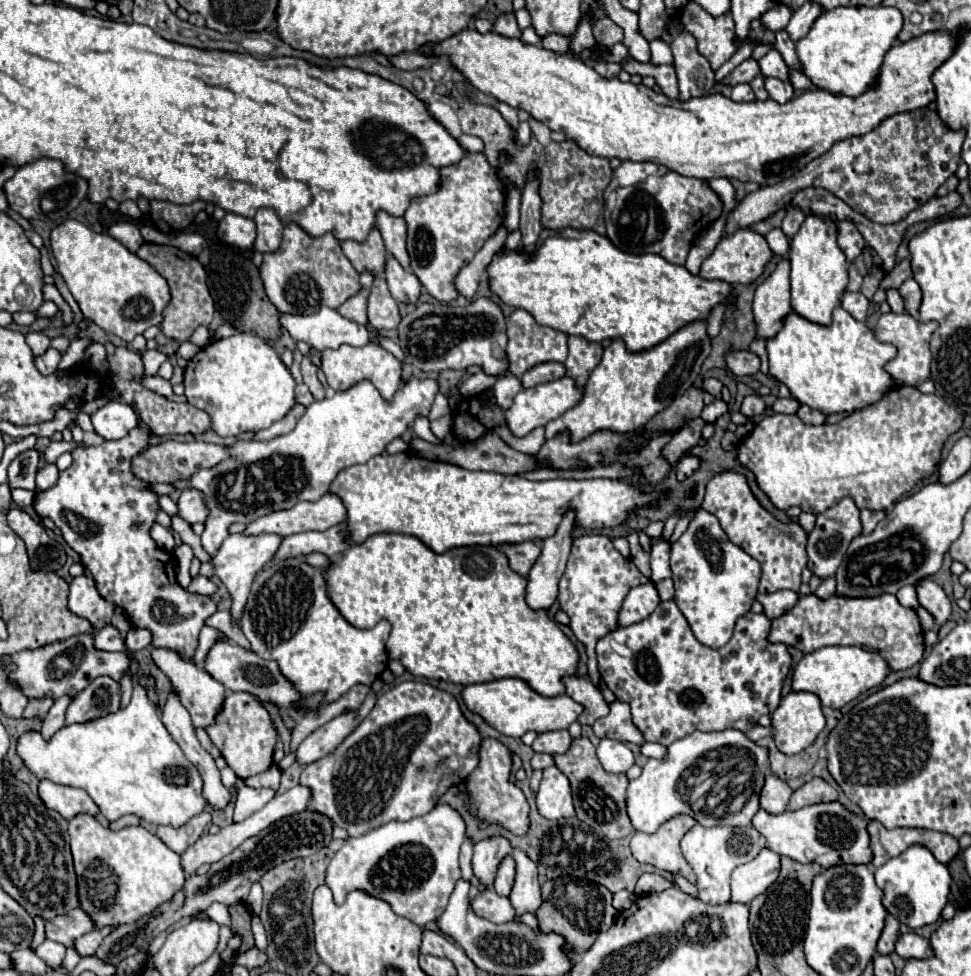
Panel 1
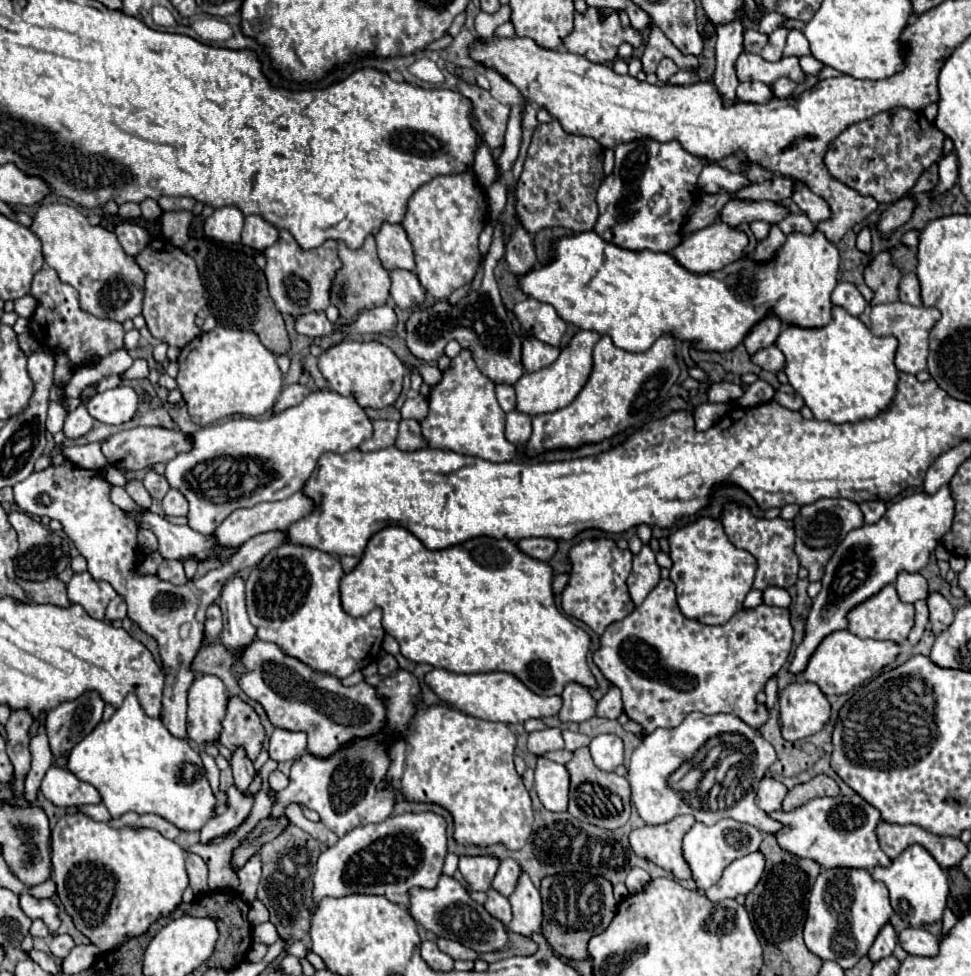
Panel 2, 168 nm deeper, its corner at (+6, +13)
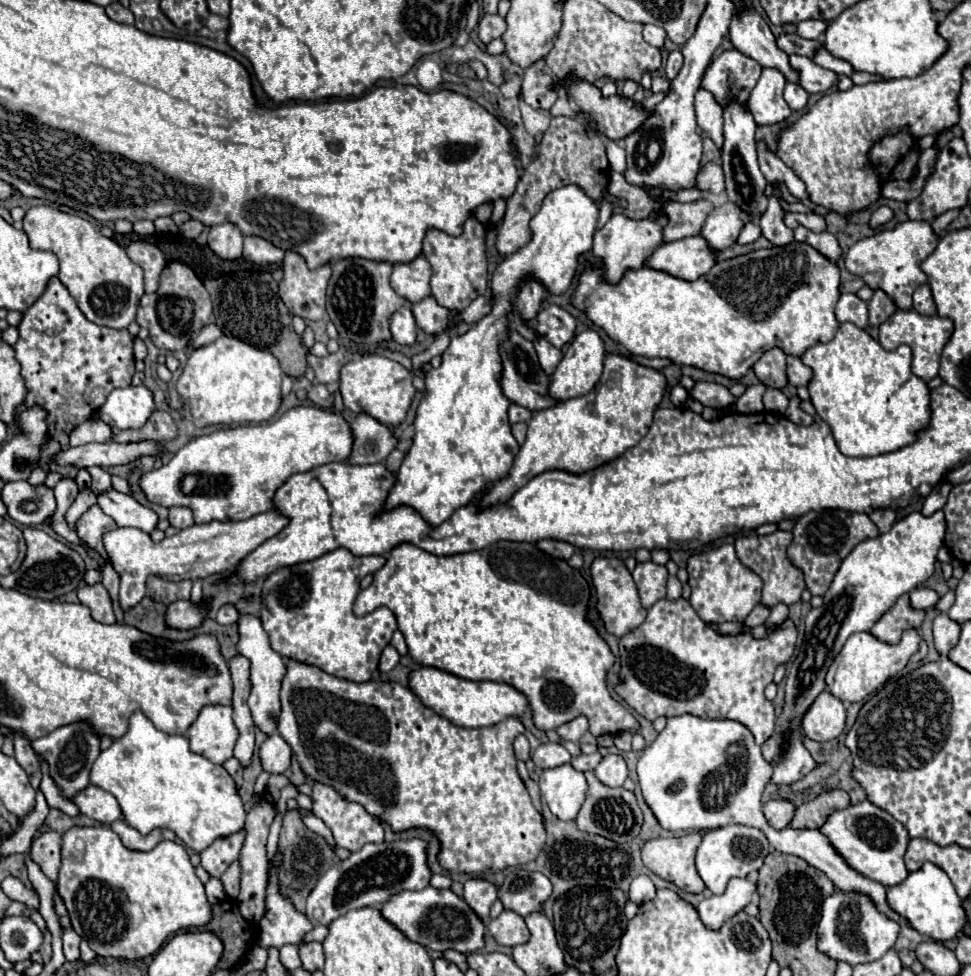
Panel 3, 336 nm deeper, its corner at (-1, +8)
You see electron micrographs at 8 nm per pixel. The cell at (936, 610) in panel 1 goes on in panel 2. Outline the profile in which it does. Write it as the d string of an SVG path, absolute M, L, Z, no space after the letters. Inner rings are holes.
M929 593L929 597L925 599L929 605L929 621L933 625L933 633L939 635L941 631L945 631L951 621L953 621L953 607L949 605L949 601L941 595L941 593Z

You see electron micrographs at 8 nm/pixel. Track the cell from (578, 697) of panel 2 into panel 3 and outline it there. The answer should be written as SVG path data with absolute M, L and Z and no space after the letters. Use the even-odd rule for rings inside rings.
M578 716L576 720L562 724L556 732L560 736L560 742L568 742L568 740L578 742L586 730L588 730L588 720L584 716Z

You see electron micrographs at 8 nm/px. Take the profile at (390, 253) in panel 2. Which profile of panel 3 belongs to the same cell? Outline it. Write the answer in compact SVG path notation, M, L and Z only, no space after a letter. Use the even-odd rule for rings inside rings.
M418 256L408 264L394 264L390 282L402 298L406 298L410 304L416 304L422 298L430 296L430 274L432 272L428 260Z

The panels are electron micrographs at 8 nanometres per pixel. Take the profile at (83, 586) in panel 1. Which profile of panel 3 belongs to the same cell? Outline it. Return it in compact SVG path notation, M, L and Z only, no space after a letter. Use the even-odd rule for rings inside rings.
M102 584L94 586L82 586L78 588L78 600L90 608L92 618L102 624L114 624L116 616L112 612L112 602L108 596L108 590Z

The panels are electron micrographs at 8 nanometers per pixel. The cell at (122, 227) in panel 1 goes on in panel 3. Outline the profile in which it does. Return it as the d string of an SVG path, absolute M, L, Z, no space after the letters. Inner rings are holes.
M132 242L132 244L126 248L126 254L128 254L128 258L130 258L134 264L138 264L138 266L144 270L146 294L156 292L160 274L162 274L164 266L166 266L164 254L162 254L154 244L148 244L148 242Z

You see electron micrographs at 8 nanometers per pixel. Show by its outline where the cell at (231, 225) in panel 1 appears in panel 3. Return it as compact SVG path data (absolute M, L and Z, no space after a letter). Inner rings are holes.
M230 222L212 226L208 232L210 250L224 260L234 260L242 256L242 240L242 232Z

